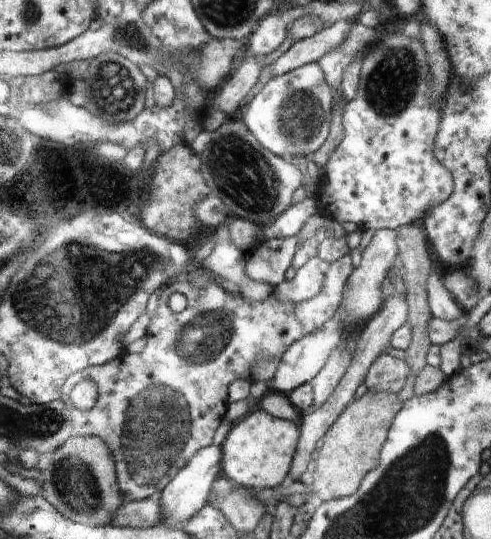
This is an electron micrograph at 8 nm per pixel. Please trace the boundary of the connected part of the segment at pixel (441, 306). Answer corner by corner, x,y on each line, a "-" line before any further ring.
432,271
430,279
426,281
426,289
428,305
433,317
452,321
465,314
466,309
454,299
451,293
446,291
446,287
442,285
442,280
438,273

